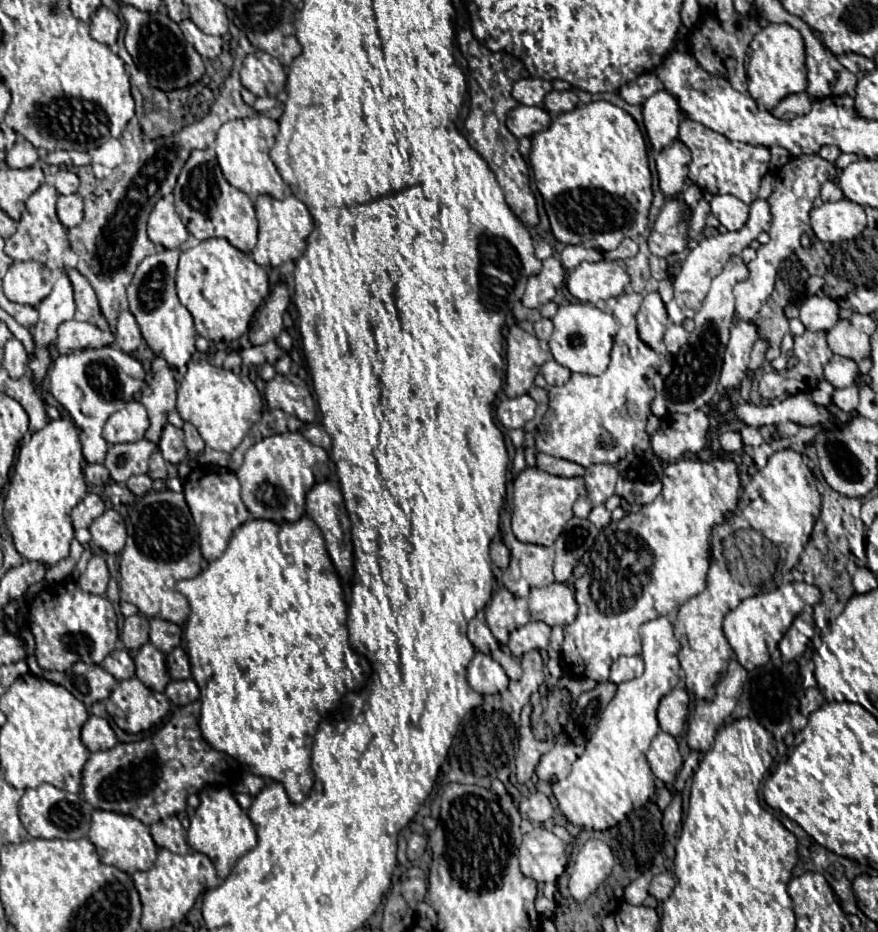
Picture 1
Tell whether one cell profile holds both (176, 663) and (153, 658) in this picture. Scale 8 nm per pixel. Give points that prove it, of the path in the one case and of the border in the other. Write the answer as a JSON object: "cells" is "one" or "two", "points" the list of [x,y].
{"cells":"two","points":[[166,654],[165,659],[167,669],[172,680]]}

